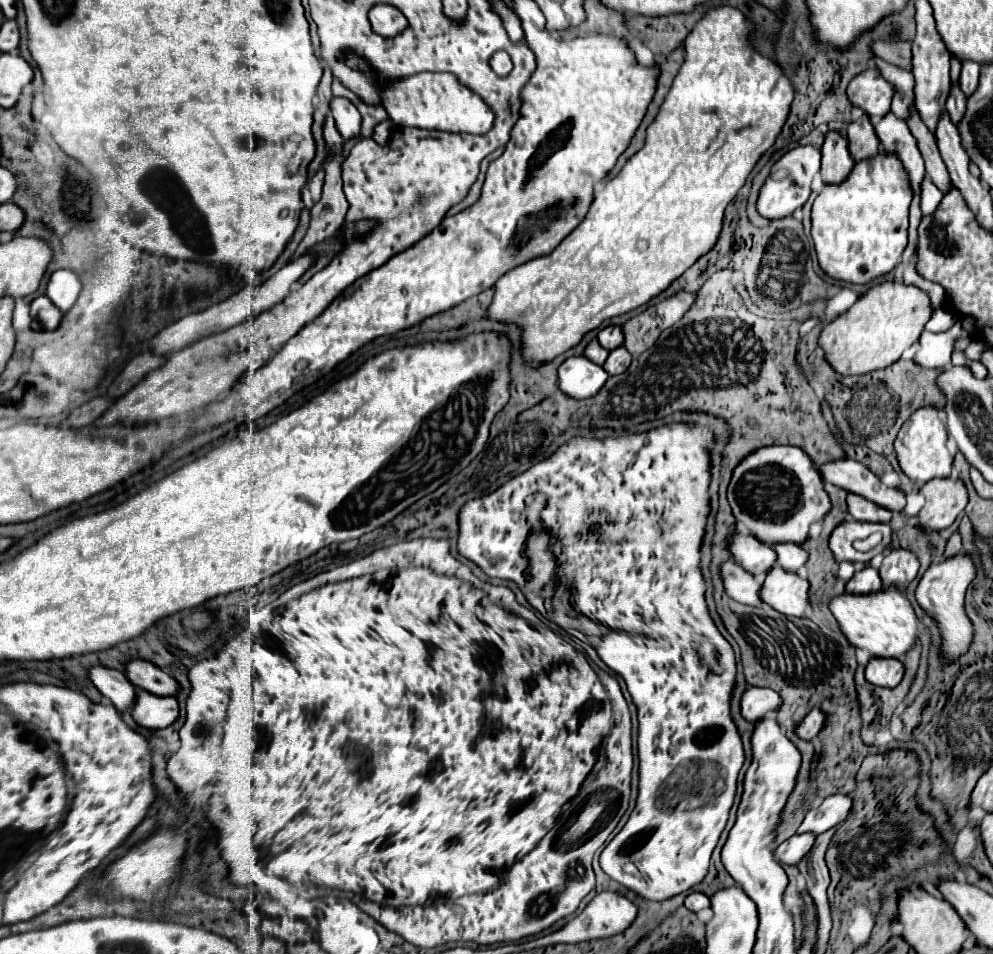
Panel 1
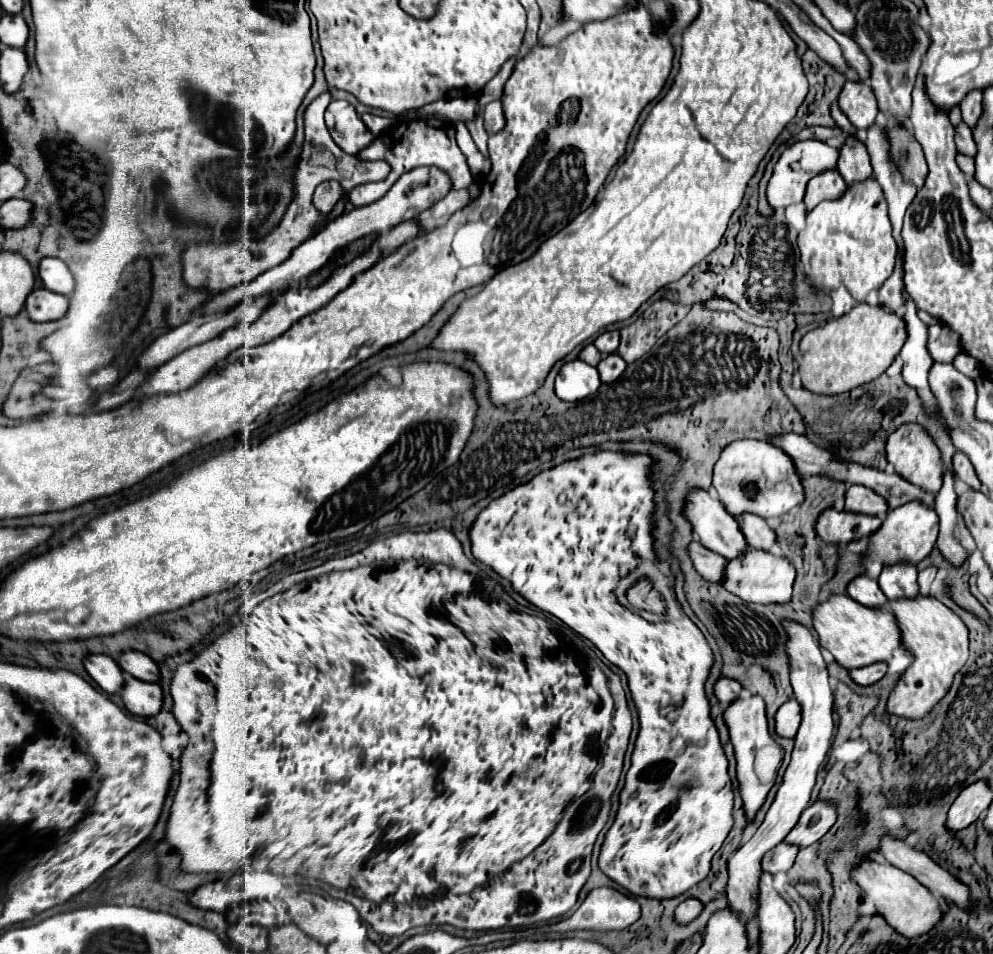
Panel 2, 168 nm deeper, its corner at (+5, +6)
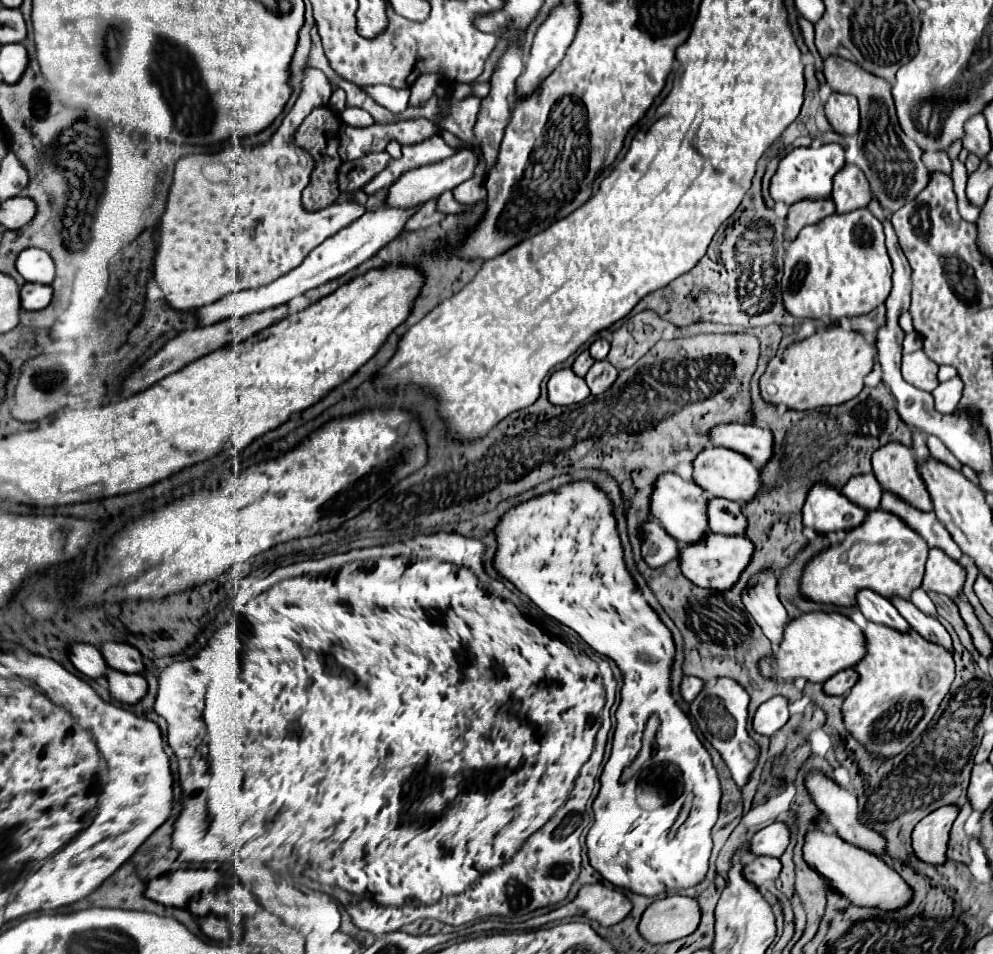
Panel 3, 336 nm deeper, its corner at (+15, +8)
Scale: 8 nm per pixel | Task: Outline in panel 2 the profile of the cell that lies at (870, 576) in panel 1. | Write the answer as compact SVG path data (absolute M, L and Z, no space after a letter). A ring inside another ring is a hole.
M861 575L855 581L851 581L847 591L849 591L851 599L855 599L857 603L871 607L871 609L875 609L875 607L879 609L879 607L885 607L889 603L887 597L883 597L883 591L879 589L877 581L867 577L867 575Z

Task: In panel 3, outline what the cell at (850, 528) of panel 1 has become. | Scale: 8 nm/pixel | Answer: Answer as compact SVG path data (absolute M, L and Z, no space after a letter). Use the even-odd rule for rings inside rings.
M825 485L813 487L803 507L803 525L823 535L831 531L851 531L859 527L865 517L867 511L863 507L853 505L847 497Z

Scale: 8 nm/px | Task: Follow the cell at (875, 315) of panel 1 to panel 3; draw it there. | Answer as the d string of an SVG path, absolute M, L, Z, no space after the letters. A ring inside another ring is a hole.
M827 327L811 337L791 343L781 359L777 355L769 361L767 371L759 379L761 395L775 405L787 405L789 409L813 409L823 405L845 403L859 395L863 381L873 369L877 357L875 339L865 337L859 331L841 331L841 327Z

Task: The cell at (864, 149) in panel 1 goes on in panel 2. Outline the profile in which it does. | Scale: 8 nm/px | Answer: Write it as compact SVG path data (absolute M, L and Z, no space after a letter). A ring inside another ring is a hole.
M849 137L847 143L841 147L837 171L843 175L843 181L847 183L847 187L855 183L863 183L873 175L867 147L857 137Z

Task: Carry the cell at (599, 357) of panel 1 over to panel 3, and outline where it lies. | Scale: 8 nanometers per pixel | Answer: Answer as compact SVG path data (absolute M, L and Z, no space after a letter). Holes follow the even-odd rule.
M585 349L583 353L577 355L577 359L575 359L575 363L573 363L573 371L583 377L583 375L589 371L589 367L591 367L593 363L595 363L595 359L593 359L593 357L589 355L589 351Z

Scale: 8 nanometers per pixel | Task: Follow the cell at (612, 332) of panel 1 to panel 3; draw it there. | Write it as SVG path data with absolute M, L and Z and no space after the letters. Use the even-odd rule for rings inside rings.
M595 339L593 343L591 343L591 347L589 347L589 351L591 351L591 357L593 359L605 359L607 357L607 353L609 353L609 341L607 339Z

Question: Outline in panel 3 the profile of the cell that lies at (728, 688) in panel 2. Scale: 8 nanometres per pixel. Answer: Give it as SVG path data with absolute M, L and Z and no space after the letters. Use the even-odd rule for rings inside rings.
M685 677L681 683L681 697L687 703L691 703L703 691L703 687L705 687L705 683L699 677Z

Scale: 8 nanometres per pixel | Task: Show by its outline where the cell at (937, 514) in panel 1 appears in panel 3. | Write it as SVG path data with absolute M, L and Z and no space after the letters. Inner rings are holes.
M883 509L869 511L865 523L847 531L841 545L819 553L807 567L801 579L801 595L819 603L833 603L841 607L855 605L855 593L863 587L877 591L885 599L889 595L903 595L909 599L911 591L923 581L929 547L925 539L907 527L907 523Z

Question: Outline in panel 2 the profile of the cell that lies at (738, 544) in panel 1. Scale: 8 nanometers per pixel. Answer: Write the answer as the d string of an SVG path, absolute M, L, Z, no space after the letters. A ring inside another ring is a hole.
M691 489L685 497L685 505L683 505L683 517L691 523L693 533L699 537L699 543L719 555L723 555L725 559L735 559L739 557L745 549L747 549L747 541L743 537L743 533L739 531L739 523L735 521L735 517L731 517L727 513L727 509L723 507L723 503L719 499L713 499L709 495L709 491L705 489Z

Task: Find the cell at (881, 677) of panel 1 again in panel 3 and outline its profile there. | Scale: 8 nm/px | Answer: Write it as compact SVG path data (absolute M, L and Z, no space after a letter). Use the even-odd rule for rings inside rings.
M845 669L845 671L833 675L831 679L827 679L823 689L829 695L845 695L857 683L857 679L859 679L859 673L855 669Z

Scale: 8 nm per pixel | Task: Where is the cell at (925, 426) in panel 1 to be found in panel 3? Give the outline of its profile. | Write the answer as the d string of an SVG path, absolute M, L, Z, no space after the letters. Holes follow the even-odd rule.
M891 441L873 453L873 471L883 489L901 495L921 511L933 511L931 495L921 479L911 447Z

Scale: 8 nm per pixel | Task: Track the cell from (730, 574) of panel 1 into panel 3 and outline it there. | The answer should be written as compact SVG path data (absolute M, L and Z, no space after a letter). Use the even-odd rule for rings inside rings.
M651 519L641 527L641 539L641 555L649 567L661 567L673 559L679 559L679 543L661 527L657 519Z

